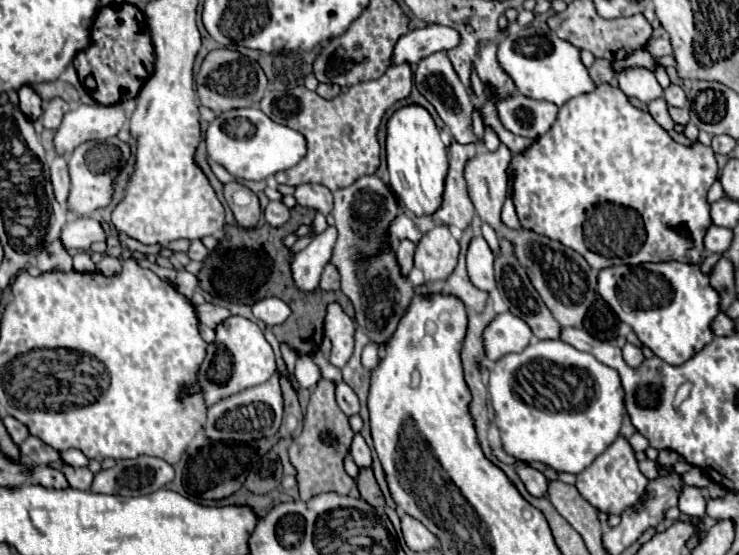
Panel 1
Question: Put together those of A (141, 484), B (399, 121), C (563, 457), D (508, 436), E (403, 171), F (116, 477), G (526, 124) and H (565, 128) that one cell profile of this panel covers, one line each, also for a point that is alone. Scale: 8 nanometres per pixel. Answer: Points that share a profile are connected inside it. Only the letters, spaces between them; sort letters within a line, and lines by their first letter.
A F
B E
C D
G
H

